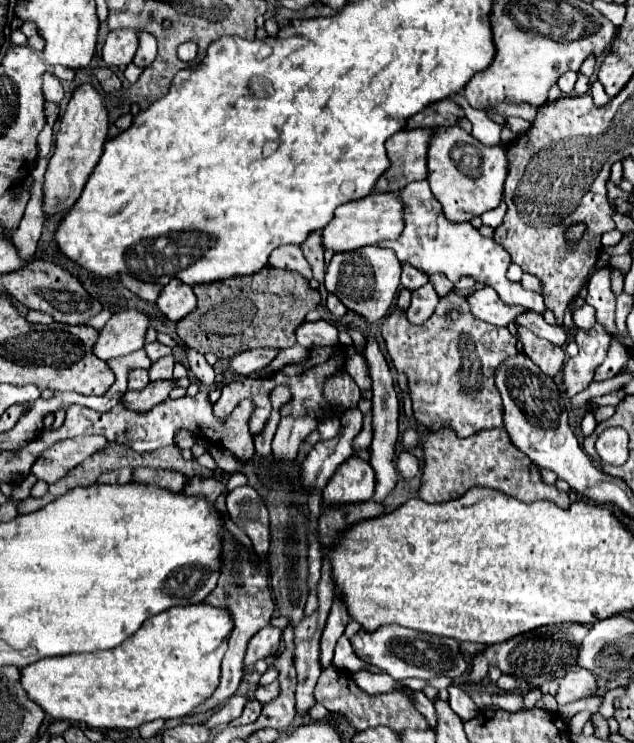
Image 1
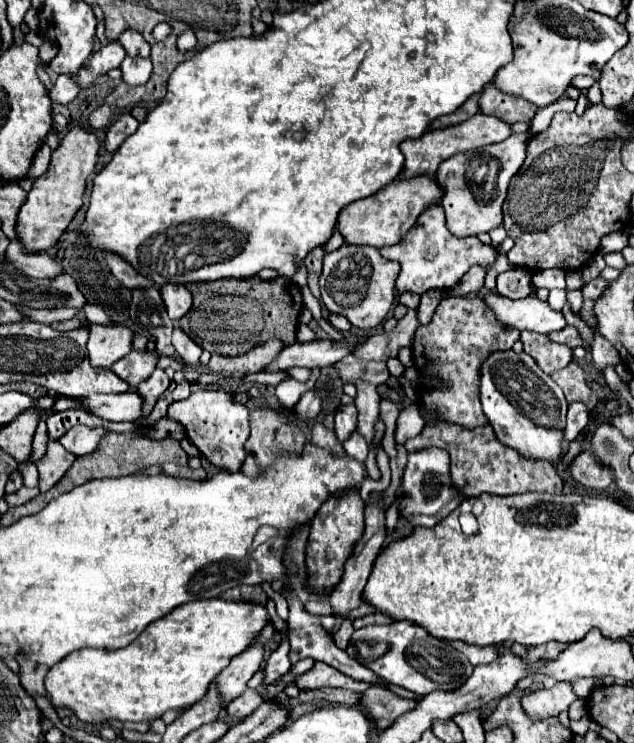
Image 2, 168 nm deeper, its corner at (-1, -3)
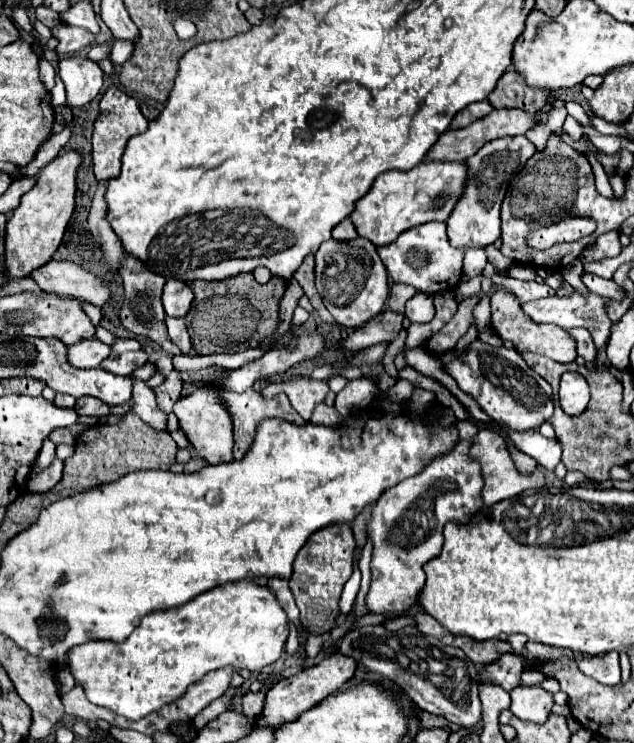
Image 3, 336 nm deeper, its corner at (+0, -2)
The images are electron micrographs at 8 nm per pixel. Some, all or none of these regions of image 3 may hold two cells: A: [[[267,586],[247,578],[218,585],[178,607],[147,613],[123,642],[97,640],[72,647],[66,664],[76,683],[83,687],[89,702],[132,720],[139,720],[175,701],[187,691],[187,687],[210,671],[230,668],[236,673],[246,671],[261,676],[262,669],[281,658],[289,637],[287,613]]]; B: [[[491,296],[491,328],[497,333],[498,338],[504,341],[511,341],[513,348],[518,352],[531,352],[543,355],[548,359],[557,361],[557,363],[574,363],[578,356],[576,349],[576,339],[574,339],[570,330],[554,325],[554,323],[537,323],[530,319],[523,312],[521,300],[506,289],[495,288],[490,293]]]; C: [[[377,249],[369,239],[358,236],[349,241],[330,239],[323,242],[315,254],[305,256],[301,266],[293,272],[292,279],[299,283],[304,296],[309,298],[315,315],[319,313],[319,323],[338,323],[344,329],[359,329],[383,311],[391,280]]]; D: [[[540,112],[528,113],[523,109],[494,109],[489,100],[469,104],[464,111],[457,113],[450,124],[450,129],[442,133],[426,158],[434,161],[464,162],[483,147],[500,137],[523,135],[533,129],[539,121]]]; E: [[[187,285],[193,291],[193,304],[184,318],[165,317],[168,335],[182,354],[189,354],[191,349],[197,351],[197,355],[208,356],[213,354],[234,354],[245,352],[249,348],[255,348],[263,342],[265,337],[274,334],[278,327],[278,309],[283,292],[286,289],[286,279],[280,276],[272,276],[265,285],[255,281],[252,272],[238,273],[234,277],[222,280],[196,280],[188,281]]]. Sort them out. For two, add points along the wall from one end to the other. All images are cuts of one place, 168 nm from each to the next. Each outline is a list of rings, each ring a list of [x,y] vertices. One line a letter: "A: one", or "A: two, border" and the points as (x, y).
A: one
B: one
C: two, border (314, 254), (313, 273), (315, 287), (326, 310), (336, 322)
D: two, border (494, 110), (466, 126), (450, 128)
E: two, border (184, 318), (188, 333), (192, 348)

